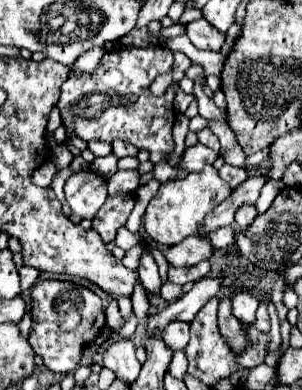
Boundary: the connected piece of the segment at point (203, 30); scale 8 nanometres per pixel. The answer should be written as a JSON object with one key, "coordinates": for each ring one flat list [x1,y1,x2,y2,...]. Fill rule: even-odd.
{"coordinates":[[204,18,190,22,186,34,188,34,190,42,196,48,200,48,200,50,212,50,212,52,220,52,222,50,224,34,216,32,216,28,212,28]]}

